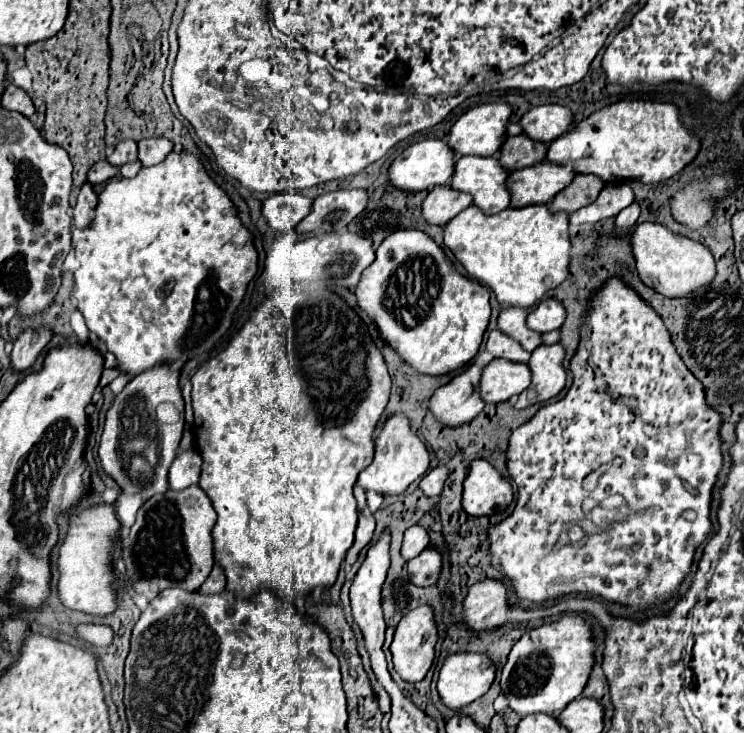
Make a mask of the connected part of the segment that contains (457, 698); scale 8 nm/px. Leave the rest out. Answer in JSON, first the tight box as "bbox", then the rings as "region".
{"bbox":[438,653,494,711],"region":[[[456,653],[446,659],[438,677],[438,695],[442,703],[460,711],[480,699],[494,681],[494,665],[484,653]]]}

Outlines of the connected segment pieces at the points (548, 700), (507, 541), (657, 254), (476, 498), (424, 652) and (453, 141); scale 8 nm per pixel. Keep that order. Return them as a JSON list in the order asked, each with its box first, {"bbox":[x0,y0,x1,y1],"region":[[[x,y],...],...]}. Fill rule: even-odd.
[{"bbox":[500,617,594,717],"region":[[[562,617],[560,621],[544,623],[520,637],[502,669],[500,687],[510,703],[510,709],[522,717],[532,713],[558,715],[570,701],[580,697],[592,663],[594,643],[590,625],[580,617]]]},{"bbox":[486,275,724,611],"region":[[[620,275],[608,277],[608,281],[604,281],[604,285],[600,285],[600,289],[596,289],[592,293],[588,309],[584,309],[584,313],[582,313],[580,343],[578,343],[574,357],[570,359],[570,371],[574,375],[574,383],[568,389],[566,397],[556,403],[540,407],[538,413],[530,421],[520,425],[510,435],[510,443],[508,443],[508,451],[506,451],[506,467],[508,467],[512,481],[518,485],[518,503],[506,519],[488,527],[488,531],[486,531],[488,541],[490,541],[488,551],[492,557],[498,557],[500,571],[504,573],[506,579],[510,579],[510,585],[520,601],[530,601],[530,603],[542,605],[546,601],[552,601],[552,599],[558,599],[564,595],[580,595],[582,593],[582,595],[598,595],[608,603],[618,603],[618,605],[630,607],[634,611],[658,607],[658,605],[670,601],[674,597],[674,593],[680,589],[682,581],[686,579],[686,575],[692,569],[696,549],[708,539],[708,535],[712,531],[712,517],[710,517],[712,491],[714,491],[718,473],[724,465],[722,437],[720,437],[720,427],[722,427],[720,413],[708,405],[704,385],[700,385],[700,381],[688,371],[682,357],[676,353],[676,347],[672,345],[672,335],[668,333],[662,317],[652,309],[652,305],[648,305],[648,301],[644,301],[630,285],[626,285]],[[614,493],[620,493],[626,499],[624,507],[620,507],[616,511],[604,511],[596,505],[588,517],[584,515],[582,503],[586,499],[602,501]]]},{"bbox":[632,223,716,297],"region":[[[642,223],[632,233],[632,253],[640,279],[666,297],[690,297],[696,289],[708,289],[716,277],[712,253],[698,241],[674,235],[664,225]]]},{"bbox":[462,459,512,517],"region":[[[484,459],[472,461],[464,479],[462,505],[474,517],[492,515],[496,505],[504,509],[512,501],[512,487],[500,477],[500,473]]]},{"bbox":[390,605,438,683],"region":[[[420,605],[414,611],[410,611],[408,615],[402,617],[402,621],[398,623],[396,631],[394,631],[394,639],[390,645],[392,657],[394,657],[394,669],[396,673],[408,681],[408,683],[418,683],[426,677],[428,669],[432,667],[434,661],[434,645],[438,639],[438,631],[432,619],[432,609],[428,605]]]},{"bbox":[448,103,512,157],"region":[[[506,103],[478,105],[466,111],[448,133],[448,147],[456,157],[462,155],[494,155],[506,131],[506,121],[512,109]]]}]

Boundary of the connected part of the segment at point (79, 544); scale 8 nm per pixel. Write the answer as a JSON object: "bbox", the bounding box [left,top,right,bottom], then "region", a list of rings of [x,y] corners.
{"bbox":[58,505,118,615],"region":[[[98,505],[80,515],[70,515],[66,541],[58,545],[58,591],[60,601],[66,607],[92,615],[108,615],[116,609],[116,593],[112,589],[114,577],[110,573],[110,549],[116,531],[118,521],[114,515],[114,505]]]}

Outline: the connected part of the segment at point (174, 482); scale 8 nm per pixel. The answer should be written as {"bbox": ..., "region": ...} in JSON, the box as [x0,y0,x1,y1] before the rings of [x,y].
{"bbox":[168,449,202,491],"region":[[[196,449],[180,451],[170,467],[170,473],[168,473],[170,489],[182,491],[182,489],[188,489],[192,485],[198,485],[200,465],[202,465],[202,457]]]}

